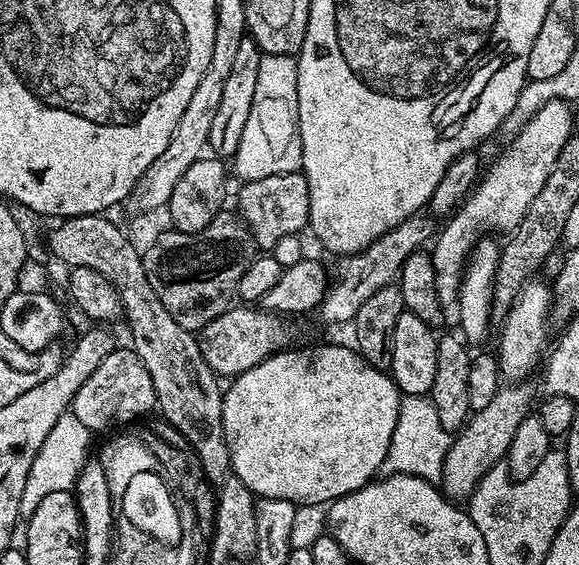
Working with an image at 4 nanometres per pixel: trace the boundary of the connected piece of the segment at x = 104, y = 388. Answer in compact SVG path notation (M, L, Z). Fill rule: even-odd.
M115 348L111 354L80 384L80 392L76 392L72 413L84 428L91 432L98 430L110 430L113 426L122 426L141 414L146 414L155 409L155 394L152 378L148 369L141 362L140 356L134 353L133 349Z

